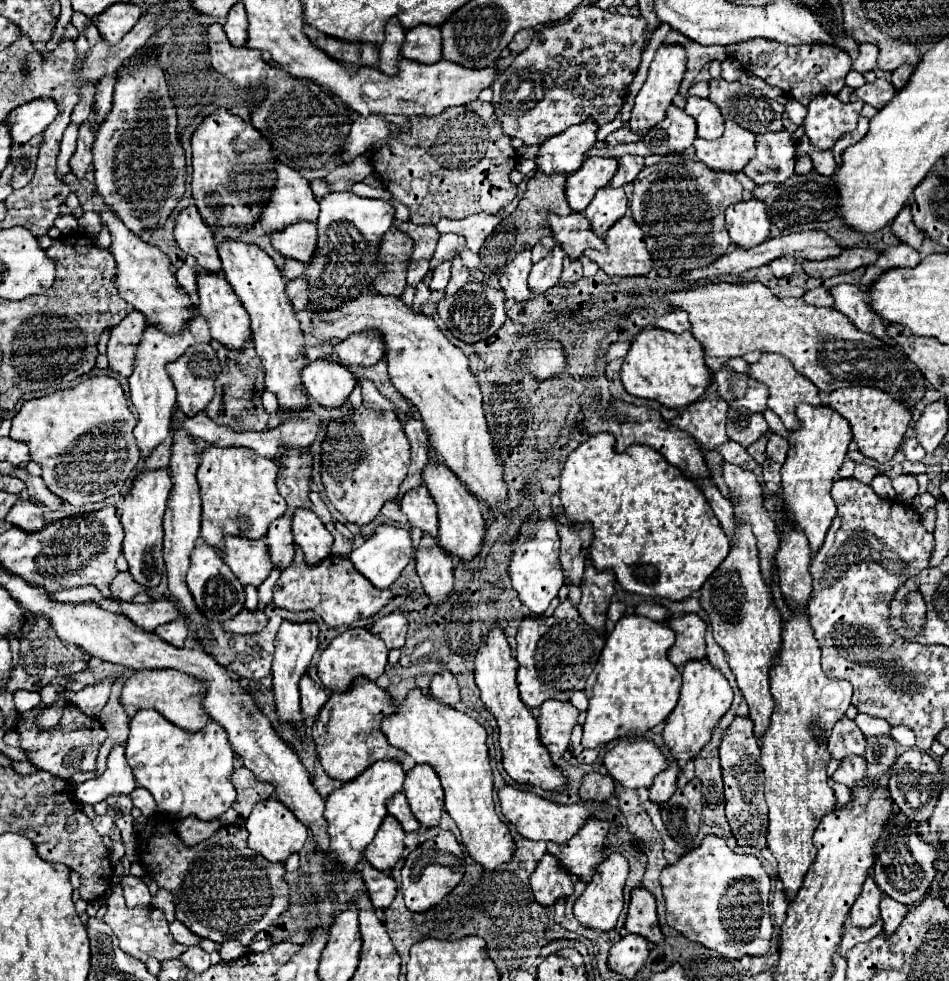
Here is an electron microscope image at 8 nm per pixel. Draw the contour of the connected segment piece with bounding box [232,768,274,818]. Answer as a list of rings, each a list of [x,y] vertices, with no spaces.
[[[236,768],[232,774],[232,784],[238,792],[232,808],[242,816],[248,818],[248,814],[252,812],[254,804],[268,800],[274,792],[272,784],[264,784],[260,780],[256,780],[256,776],[248,770],[248,768]]]

